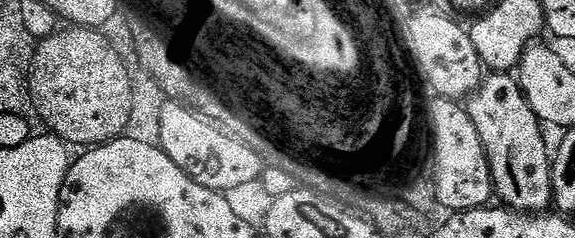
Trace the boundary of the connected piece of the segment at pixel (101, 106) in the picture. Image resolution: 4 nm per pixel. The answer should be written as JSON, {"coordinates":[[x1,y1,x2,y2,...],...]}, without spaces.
{"coordinates":[[62,27,51,37,43,40,35,51,34,62,32,63,30,73,30,93,38,105,41,105,42,113,45,114,46,120,50,121,50,125,53,125,54,129,58,129,59,137,71,146,82,145,81,147,97,147,106,144,107,141,116,141,126,133,123,126,126,123,127,114,130,111,130,89,127,84,126,73,123,73,122,65,119,65,118,59,114,56,114,52,111,52,106,41,103,41,105,35,105,32,99,31,98,29]]}

